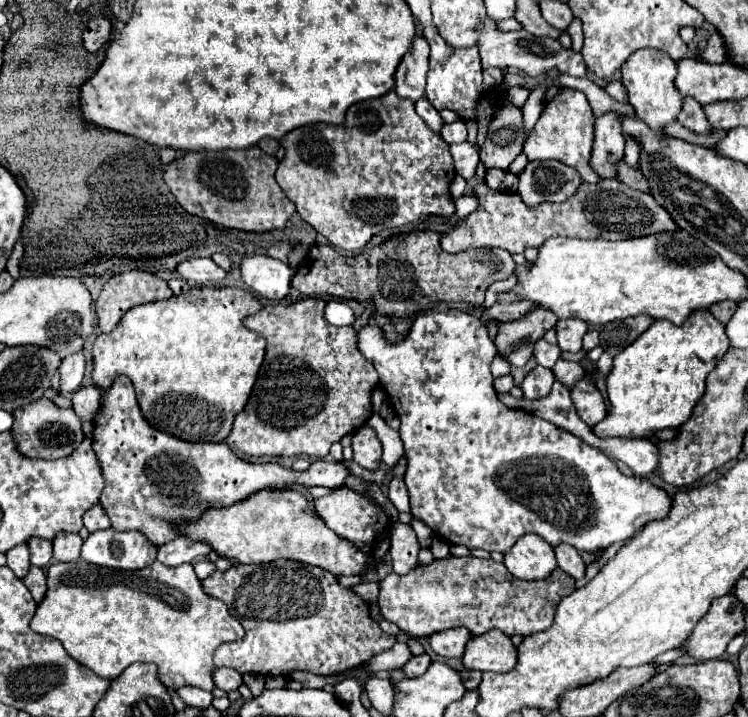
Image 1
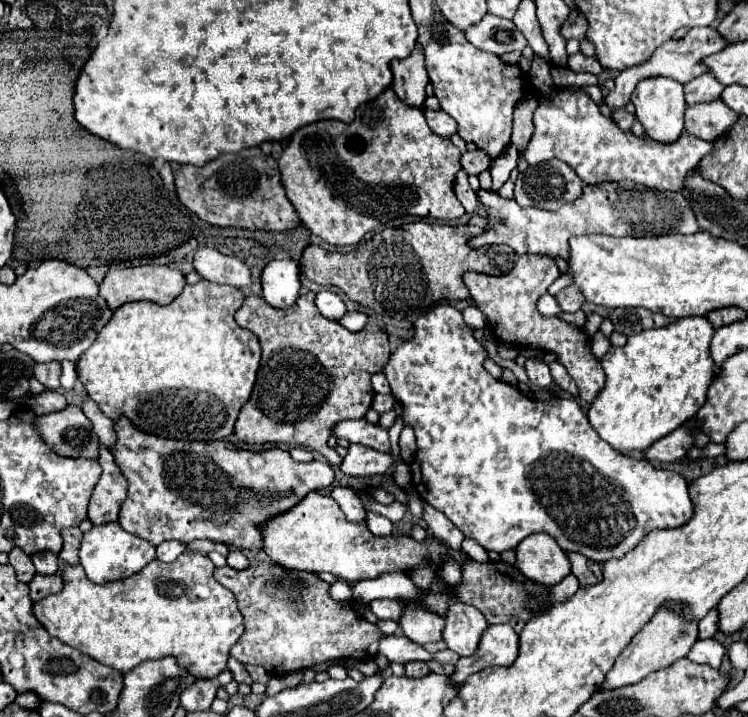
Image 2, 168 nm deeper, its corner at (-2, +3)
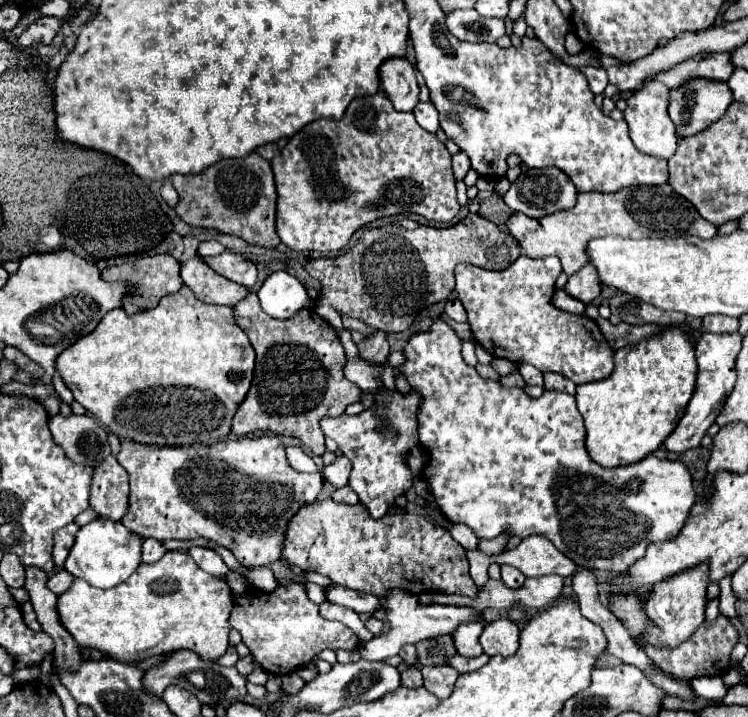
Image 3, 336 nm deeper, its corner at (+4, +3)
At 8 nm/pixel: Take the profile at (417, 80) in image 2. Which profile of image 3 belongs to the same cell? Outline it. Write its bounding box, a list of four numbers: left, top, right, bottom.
[380,57,420,111]

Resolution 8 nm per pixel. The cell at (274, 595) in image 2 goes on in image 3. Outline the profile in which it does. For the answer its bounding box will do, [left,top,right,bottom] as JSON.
[230,583,358,675]

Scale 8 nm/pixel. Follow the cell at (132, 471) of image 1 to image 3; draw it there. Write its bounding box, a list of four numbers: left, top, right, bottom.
[118,437,324,567]

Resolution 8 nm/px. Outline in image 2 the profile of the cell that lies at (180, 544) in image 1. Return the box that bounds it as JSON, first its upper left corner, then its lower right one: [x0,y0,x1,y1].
[156,541,186,563]

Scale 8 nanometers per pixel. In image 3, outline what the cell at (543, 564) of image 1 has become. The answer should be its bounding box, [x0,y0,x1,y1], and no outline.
[494,535,576,577]

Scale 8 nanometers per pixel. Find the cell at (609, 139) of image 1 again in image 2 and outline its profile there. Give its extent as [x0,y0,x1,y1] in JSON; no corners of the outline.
[606,27,726,107]

